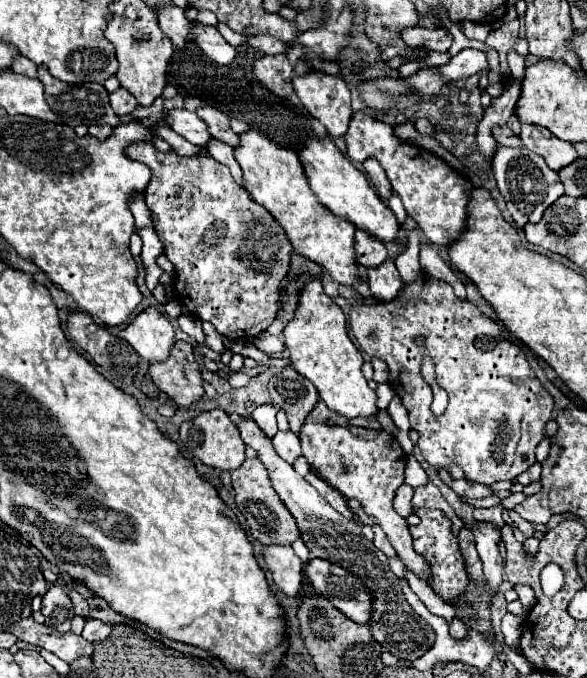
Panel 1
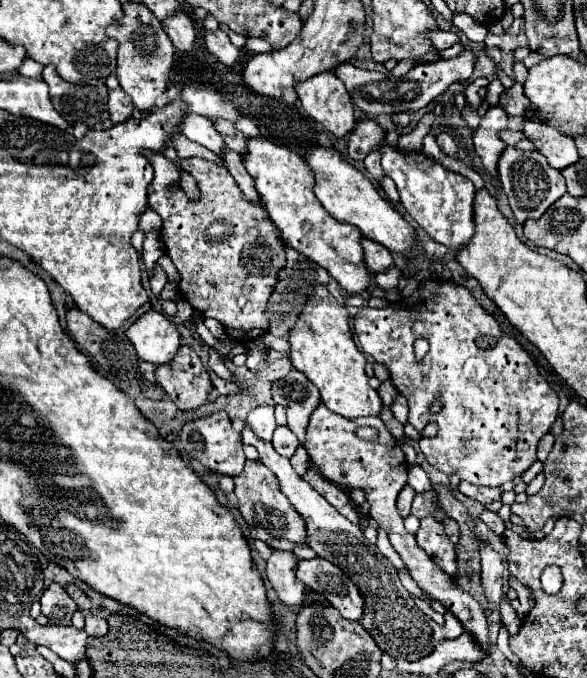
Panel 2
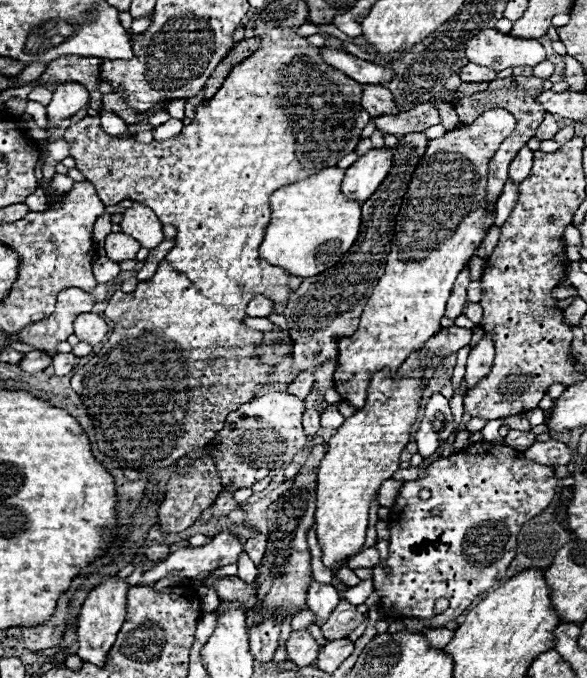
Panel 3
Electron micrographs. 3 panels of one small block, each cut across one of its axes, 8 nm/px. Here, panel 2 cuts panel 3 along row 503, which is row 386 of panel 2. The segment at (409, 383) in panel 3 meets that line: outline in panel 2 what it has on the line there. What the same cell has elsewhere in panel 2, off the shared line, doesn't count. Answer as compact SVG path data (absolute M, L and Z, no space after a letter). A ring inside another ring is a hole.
M326 286L314 288L314 294L306 302L302 316L292 328L290 360L296 370L304 372L306 378L316 384L316 388L322 394L322 402L326 404L328 410L348 420L354 420L360 416L380 416L382 398L368 384L368 376L364 372L366 358L354 344L348 308L340 304L328 292Z

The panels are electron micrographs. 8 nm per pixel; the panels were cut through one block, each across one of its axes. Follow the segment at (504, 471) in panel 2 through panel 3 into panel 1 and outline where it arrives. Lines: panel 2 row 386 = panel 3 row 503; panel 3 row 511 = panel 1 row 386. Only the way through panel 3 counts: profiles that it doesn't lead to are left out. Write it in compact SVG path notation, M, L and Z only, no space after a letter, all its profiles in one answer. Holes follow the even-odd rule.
M420 274L416 282L400 290L400 294L392 302L378 302L374 306L354 304L350 312L350 330L366 354L388 364L388 384L396 388L396 394L402 398L402 404L406 406L410 416L410 426L420 434L418 448L430 466L448 470L456 464L464 470L464 478L490 486L500 480L516 480L518 474L522 474L536 462L534 450L546 436L546 424L548 420L552 420L554 412L554 398L546 388L542 388L542 382L536 378L520 346L510 340L502 340L500 326L484 316L476 308L476 304L458 298L448 282ZM418 334L426 338L424 348L418 348L414 344L414 338ZM482 338L494 338L498 344L492 350L480 350L476 346L476 340ZM426 356L434 360L436 384L444 386L444 390L448 392L448 408L440 416L432 414L430 410L432 388L420 374L420 366Z

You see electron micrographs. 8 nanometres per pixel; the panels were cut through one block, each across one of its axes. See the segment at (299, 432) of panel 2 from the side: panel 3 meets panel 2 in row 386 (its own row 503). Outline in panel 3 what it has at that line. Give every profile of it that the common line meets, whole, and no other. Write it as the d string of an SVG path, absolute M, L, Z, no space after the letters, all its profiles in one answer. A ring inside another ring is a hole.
M316 470L298 474L292 488L268 508L268 546L262 564L258 566L258 600L264 604L260 610L248 610L248 628L266 618L296 616L306 608L306 584L310 584L310 550L306 542L308 530L314 526L316 512Z

